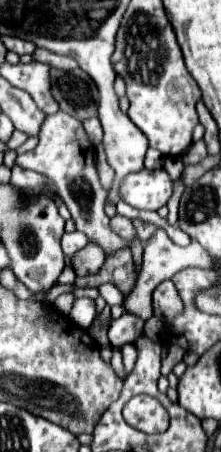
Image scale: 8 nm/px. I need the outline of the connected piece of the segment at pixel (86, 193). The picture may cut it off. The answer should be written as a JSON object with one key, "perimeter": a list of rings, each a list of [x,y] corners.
{"perimeter":[[[60,110],[52,116],[46,116],[38,136],[40,136],[38,146],[26,154],[20,154],[16,158],[16,164],[20,164],[22,168],[28,168],[28,170],[42,172],[52,180],[58,186],[58,194],[60,194],[62,202],[68,206],[68,210],[76,222],[76,230],[84,232],[88,236],[88,240],[94,242],[96,246],[100,246],[108,256],[114,254],[116,250],[128,248],[130,244],[112,232],[110,220],[104,212],[104,202],[106,202],[108,194],[100,186],[98,172],[94,166],[94,148],[90,148],[92,144],[88,140],[88,134],[82,128],[82,122]]]}

